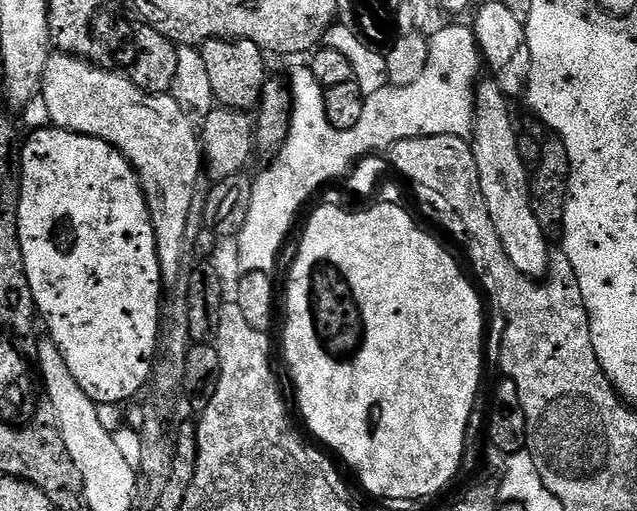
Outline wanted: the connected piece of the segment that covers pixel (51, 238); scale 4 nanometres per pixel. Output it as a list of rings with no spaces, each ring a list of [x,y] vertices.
[[[44,126],[28,141],[24,141],[21,150],[21,197],[19,198],[19,242],[23,250],[23,262],[27,270],[27,282],[31,286],[31,294],[37,303],[37,311],[40,319],[45,319],[45,328],[47,331],[48,339],[55,342],[55,346],[59,350],[59,354],[63,354],[63,362],[67,362],[67,370],[71,370],[71,378],[75,378],[75,382],[79,382],[79,386],[83,386],[83,394],[87,394],[87,398],[91,398],[96,405],[101,404],[117,404],[124,405],[124,400],[129,400],[141,387],[150,383],[155,361],[159,355],[159,337],[163,331],[163,300],[161,304],[161,288],[163,289],[163,281],[161,278],[161,267],[159,266],[159,254],[155,246],[155,230],[151,222],[151,214],[149,207],[145,201],[145,195],[141,189],[141,183],[137,177],[137,172],[129,165],[128,158],[117,148],[112,148],[107,142],[103,142],[94,136],[84,136],[78,132],[68,132],[62,128],[54,128],[52,126]]]

